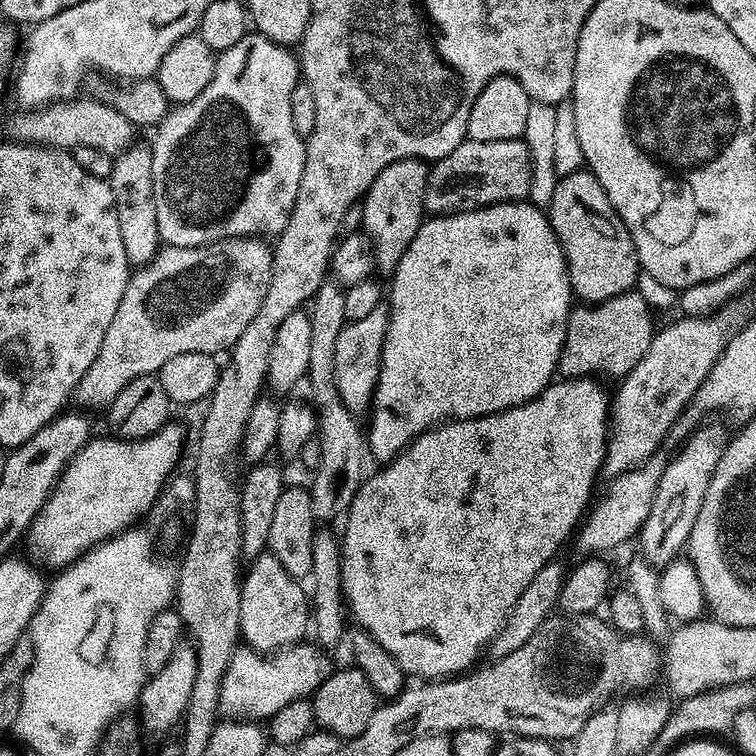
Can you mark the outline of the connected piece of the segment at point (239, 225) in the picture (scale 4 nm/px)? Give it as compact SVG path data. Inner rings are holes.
M259 34L242 37L230 50L219 53L214 66L214 78L210 78L210 86L185 104L177 104L169 110L164 121L154 129L156 137L150 140L152 165L154 166L154 207L158 213L158 234L161 241L169 248L193 248L203 244L213 244L216 240L229 240L235 236L253 238L275 238L290 222L290 214L294 210L294 198L298 198L298 186L302 182L302 170L306 166L305 137L294 130L294 117L290 115L290 94L294 94L294 86L301 79L302 73L297 57L292 56L283 44L270 42L270 38Z

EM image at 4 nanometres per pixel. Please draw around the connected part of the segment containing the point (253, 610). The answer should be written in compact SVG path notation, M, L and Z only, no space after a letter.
M265 550L261 556L251 557L249 564L252 565L249 568L247 565L240 581L240 634L243 643L265 654L301 643L307 637L304 635L310 632L310 596L305 585L286 574L286 570L282 570L282 562L278 562L270 551Z

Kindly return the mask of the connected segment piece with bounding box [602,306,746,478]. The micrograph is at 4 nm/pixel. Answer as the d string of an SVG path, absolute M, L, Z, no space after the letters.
M725 307L710 316L681 315L680 320L653 335L638 366L623 376L619 381L620 389L611 397L608 449L602 469L605 477L621 476L623 472L634 470L661 451L660 443L669 439L677 418L710 374L722 350L726 350L730 338L744 327L746 312L736 307Z

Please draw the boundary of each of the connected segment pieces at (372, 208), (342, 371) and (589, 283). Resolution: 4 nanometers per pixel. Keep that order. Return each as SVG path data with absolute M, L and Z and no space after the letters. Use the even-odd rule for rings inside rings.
M403 160L394 162L374 178L368 192L362 197L364 205L365 236L372 242L372 253L376 259L374 268L384 278L395 272L402 254L406 254L406 246L414 242L414 234L418 234L421 224L426 219L424 195L428 185L429 165L422 160Z
M381 306L370 310L366 318L349 320L344 325L338 342L334 342L334 378L341 402L354 414L367 413L372 406L372 395L380 377L382 348L388 330L388 309Z
M581 170L561 176L557 182L554 196L546 207L548 221L552 224L554 234L564 251L568 277L573 297L586 304L601 304L604 300L614 298L623 292L633 291L637 287L636 275L641 275L640 260L636 257L634 242L622 222L622 218L614 210L610 198L606 198L606 190L602 190L602 182L594 178L594 174Z

